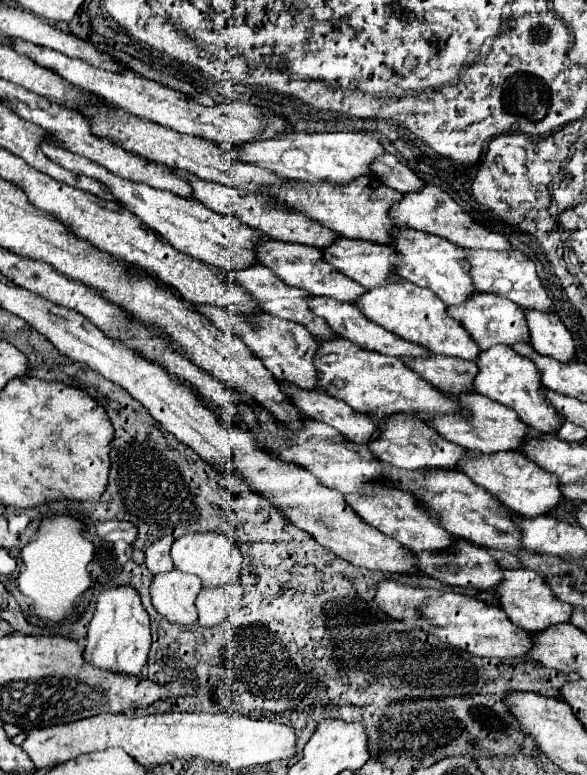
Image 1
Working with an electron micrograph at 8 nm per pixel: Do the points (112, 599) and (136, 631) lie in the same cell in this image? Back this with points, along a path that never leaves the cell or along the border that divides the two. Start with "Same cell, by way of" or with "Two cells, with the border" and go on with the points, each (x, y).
Same cell, by way of (122, 610), (129, 631)

